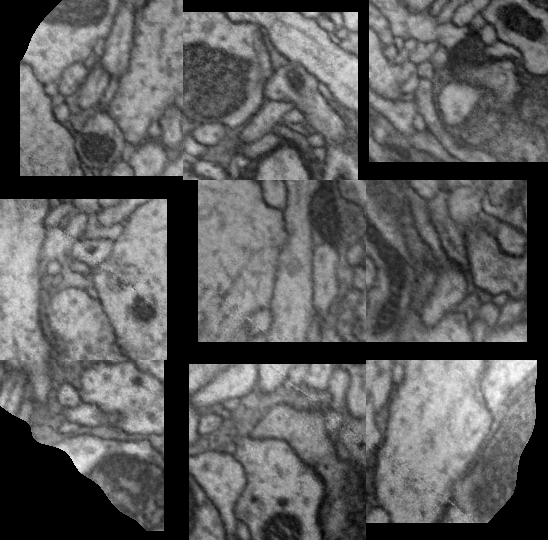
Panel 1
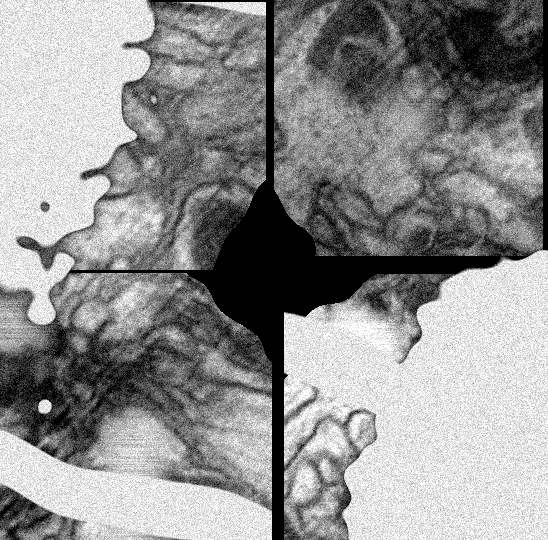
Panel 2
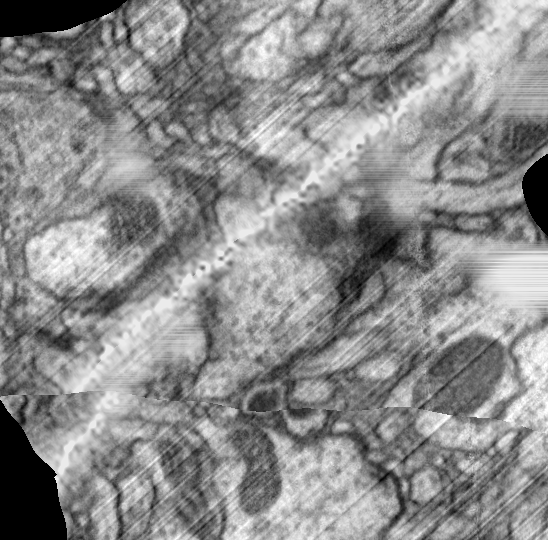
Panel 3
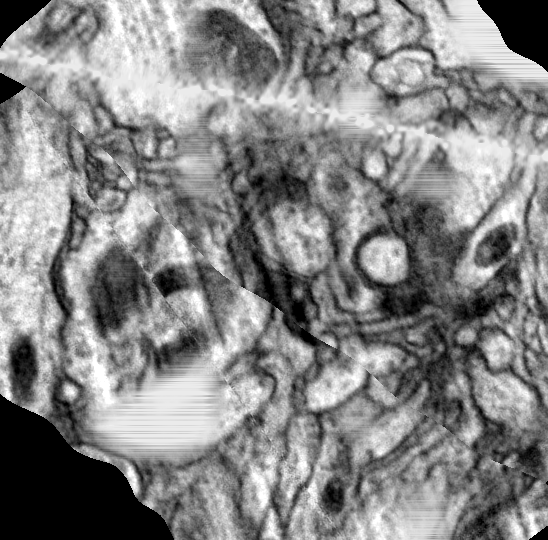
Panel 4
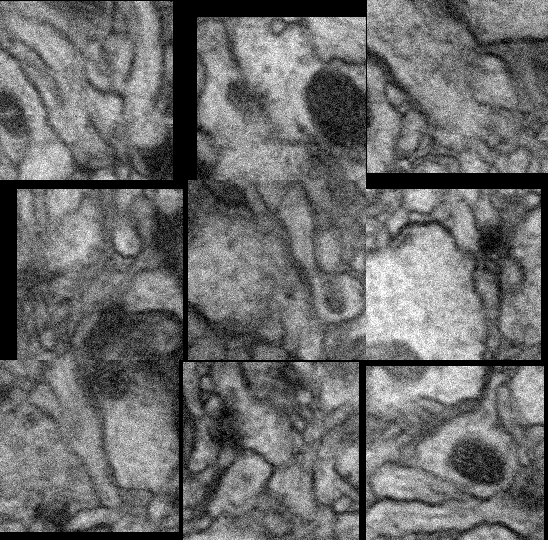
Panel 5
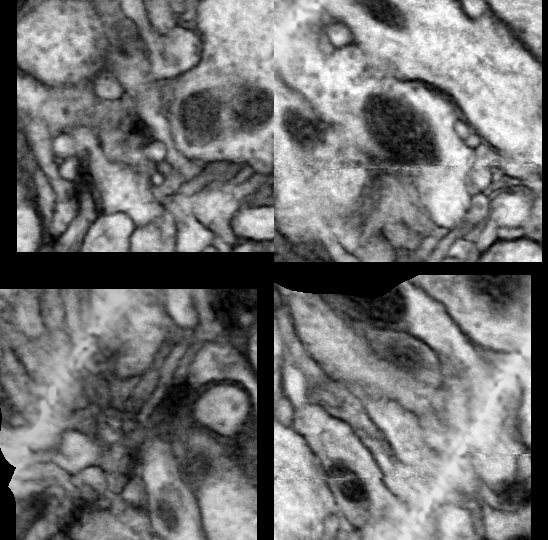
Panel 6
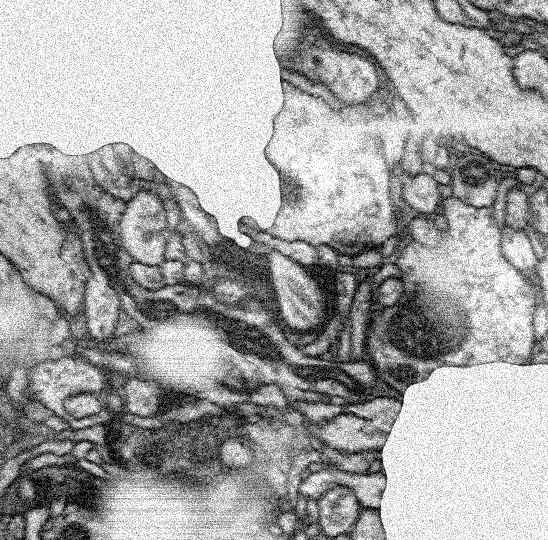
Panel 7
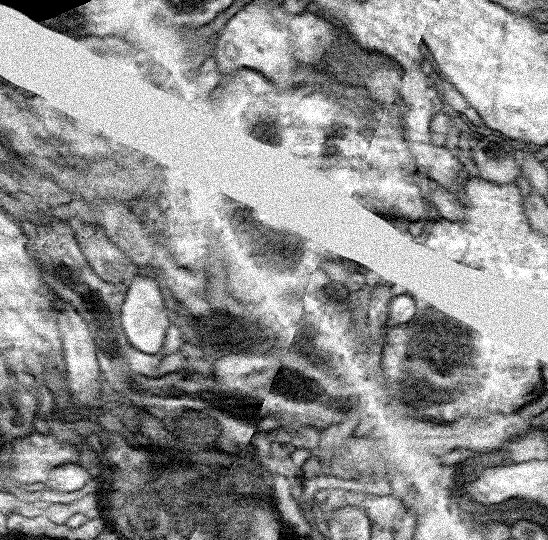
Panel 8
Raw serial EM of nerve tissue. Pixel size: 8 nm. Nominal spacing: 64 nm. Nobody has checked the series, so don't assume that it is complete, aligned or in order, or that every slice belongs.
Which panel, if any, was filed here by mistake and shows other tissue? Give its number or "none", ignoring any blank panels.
none

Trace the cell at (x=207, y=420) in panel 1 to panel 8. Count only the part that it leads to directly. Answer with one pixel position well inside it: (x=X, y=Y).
(x=210, y=78)

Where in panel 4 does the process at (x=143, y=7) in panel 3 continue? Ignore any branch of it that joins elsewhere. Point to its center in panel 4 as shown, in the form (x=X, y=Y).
(x=501, y=396)

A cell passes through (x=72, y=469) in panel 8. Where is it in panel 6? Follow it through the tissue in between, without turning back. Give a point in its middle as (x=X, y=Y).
(x=77, y=452)

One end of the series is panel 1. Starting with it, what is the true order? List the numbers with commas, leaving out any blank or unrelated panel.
1, 7, 8, 2, 4, 6, 5, 3

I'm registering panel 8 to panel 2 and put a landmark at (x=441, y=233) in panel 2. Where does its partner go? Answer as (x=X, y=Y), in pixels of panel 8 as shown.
(x=475, y=139)

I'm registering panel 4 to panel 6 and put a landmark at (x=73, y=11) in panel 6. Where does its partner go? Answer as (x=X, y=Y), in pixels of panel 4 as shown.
(x=258, y=238)

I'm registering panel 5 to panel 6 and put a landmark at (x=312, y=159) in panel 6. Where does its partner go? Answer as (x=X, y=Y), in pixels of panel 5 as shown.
(x=253, y=133)

